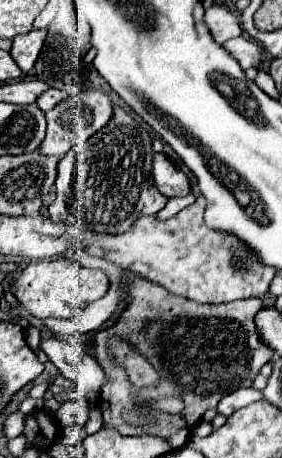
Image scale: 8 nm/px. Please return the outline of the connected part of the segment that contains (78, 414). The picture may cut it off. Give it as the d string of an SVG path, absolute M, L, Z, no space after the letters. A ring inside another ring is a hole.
M70 400L64 402L56 412L54 418L60 428L72 426L72 424L86 424L88 420L88 402L86 400Z

